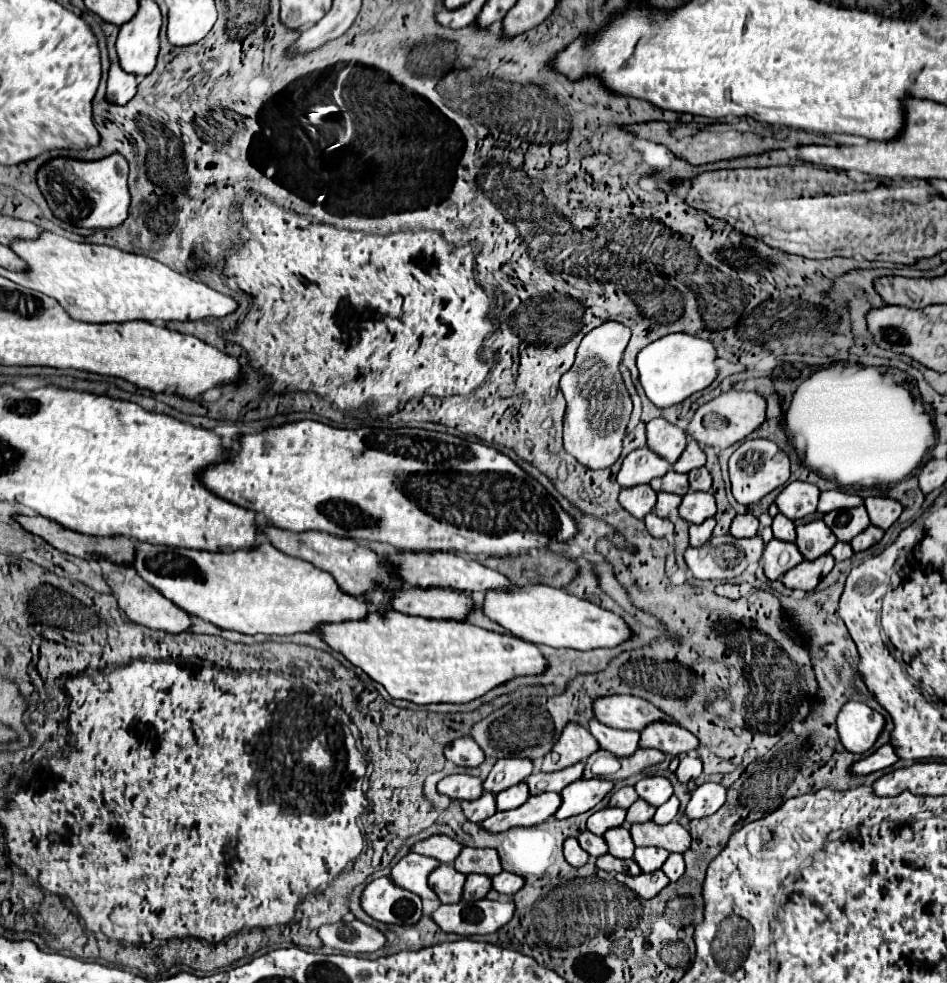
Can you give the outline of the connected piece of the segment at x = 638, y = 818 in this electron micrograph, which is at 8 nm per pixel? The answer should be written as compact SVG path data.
M638 799L632 807L628 807L628 811L626 811L626 823L630 823L630 825L634 825L634 823L646 823L646 821L650 821L654 817L654 813L656 813L656 809L652 805L648 805L646 801Z

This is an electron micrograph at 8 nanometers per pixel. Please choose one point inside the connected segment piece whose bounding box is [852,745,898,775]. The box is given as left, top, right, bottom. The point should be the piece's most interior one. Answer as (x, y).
(885, 757)

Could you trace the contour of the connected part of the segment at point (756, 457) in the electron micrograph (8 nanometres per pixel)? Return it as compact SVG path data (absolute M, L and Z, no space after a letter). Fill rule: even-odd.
M752 439L744 441L730 457L730 481L732 493L738 503L750 505L766 497L770 491L782 487L790 477L790 459L786 451L782 451L774 441L768 439Z

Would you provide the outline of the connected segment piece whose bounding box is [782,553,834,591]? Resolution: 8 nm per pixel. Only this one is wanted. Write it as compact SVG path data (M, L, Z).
M822 555L816 561L802 561L802 565L796 565L790 569L784 577L782 583L788 589L802 589L802 591L812 591L822 577L826 577L834 567L834 557L832 555Z

